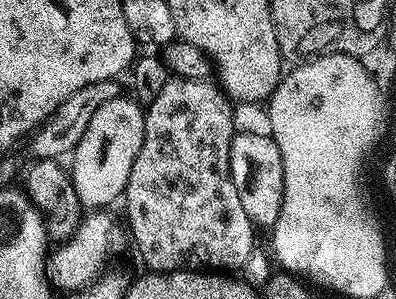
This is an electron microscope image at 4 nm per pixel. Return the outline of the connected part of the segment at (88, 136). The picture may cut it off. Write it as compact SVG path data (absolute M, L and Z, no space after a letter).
M118 97L99 105L83 137L79 137L76 147L72 148L73 177L71 176L72 194L78 195L91 207L113 205L125 193L125 186L131 172L131 165L143 145L145 114L142 104L129 97Z

